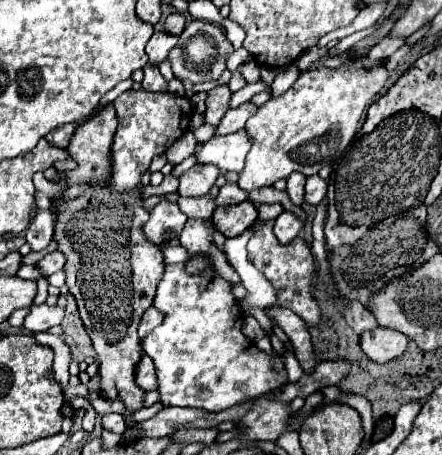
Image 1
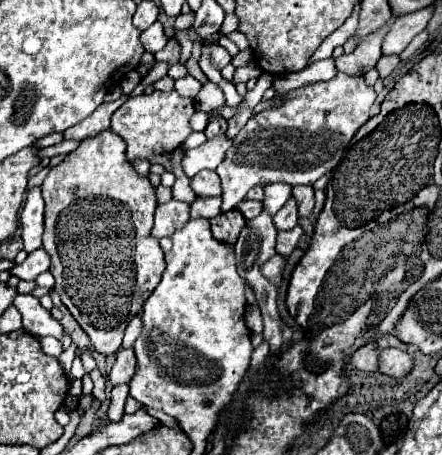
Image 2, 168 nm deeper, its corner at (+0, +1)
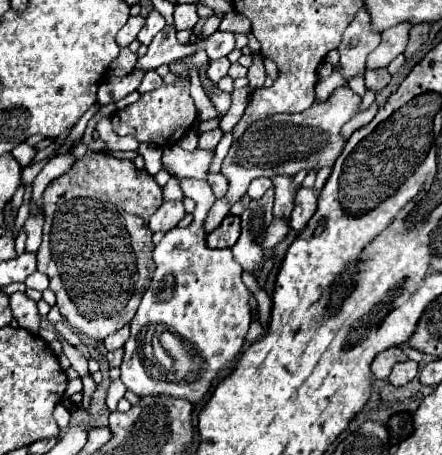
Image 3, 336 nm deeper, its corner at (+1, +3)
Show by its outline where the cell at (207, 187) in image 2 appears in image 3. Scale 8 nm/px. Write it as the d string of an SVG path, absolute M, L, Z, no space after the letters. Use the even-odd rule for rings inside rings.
M221 173L209 175L209 185L211 185L211 189L213 189L213 193L215 193L217 199L223 197L227 193L227 189L229 189L229 181Z

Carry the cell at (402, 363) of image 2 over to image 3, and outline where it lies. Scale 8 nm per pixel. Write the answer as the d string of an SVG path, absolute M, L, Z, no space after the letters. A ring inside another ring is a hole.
M415 361L397 363L397 365L391 369L389 383L391 383L391 385L395 385L395 387L401 387L401 385L409 383L415 375L417 375L417 363L415 363Z

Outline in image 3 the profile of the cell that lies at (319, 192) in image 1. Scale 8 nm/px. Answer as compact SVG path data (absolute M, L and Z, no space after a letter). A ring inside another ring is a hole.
M299 187L297 197L295 197L295 209L293 209L291 221L289 221L291 229L301 231L307 225L307 221L313 217L315 209L317 209L317 193L315 193L315 189Z

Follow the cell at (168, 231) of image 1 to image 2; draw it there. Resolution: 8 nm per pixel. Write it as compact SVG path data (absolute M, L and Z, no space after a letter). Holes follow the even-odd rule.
M170 199L168 203L156 207L152 235L156 239L172 237L174 231L178 231L178 227L184 227L184 223L188 219L190 219L190 205L188 203L182 203L182 201Z

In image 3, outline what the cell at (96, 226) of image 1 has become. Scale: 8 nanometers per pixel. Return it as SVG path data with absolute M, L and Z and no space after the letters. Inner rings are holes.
M87 153L85 157L81 157L79 161L75 161L75 165L71 167L69 173L65 173L63 177L59 177L57 181L53 181L45 193L43 193L43 215L45 215L45 223L43 223L43 243L37 251L37 271L45 273L49 277L49 289L57 295L57 307L61 311L61 315L69 321L69 325L73 329L77 329L79 333L87 335L87 337L93 337L93 339L105 339L107 335L115 333L117 329L121 329L123 325L127 325L135 311L137 311L137 305L153 277L153 271L155 271L155 263L151 259L151 253L153 253L153 243L151 243L151 229L147 227L147 221L149 217L159 209L159 205L163 203L163 193L161 193L161 187L155 183L155 179L147 173L147 171L137 171L133 167L131 161L123 161L123 159L115 159L107 153Z

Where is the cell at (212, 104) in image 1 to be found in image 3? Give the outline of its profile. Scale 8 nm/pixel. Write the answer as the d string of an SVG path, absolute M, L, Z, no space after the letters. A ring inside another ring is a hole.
M215 129L215 131L207 131L207 133L201 133L201 137L199 137L199 145L197 147L201 147L201 149L207 149L207 151L215 151L215 147L217 147L217 143L219 143L219 139L221 139L221 129Z

